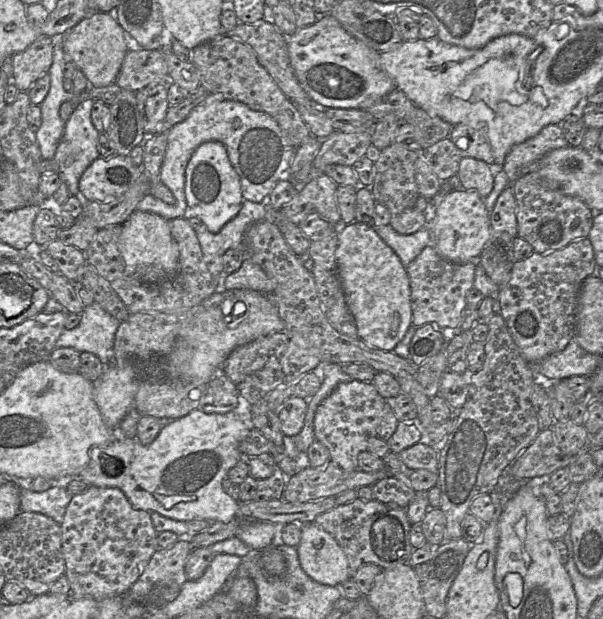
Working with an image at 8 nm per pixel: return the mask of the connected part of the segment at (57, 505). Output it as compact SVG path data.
M52 487L41 492L33 492L21 488L20 509L22 512L34 512L46 515L61 525L66 508L73 496L64 487Z

